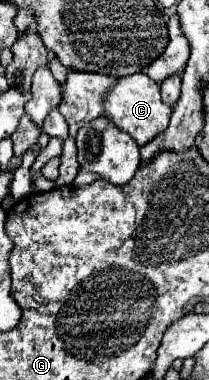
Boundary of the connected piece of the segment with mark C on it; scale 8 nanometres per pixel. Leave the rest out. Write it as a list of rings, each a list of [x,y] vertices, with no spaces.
[[[134,73],[128,77],[118,77],[114,87],[106,91],[104,95],[104,115],[122,131],[126,131],[140,147],[152,141],[156,135],[160,135],[168,123],[172,107],[162,103],[160,99],[160,87],[146,75],[146,73]]]

